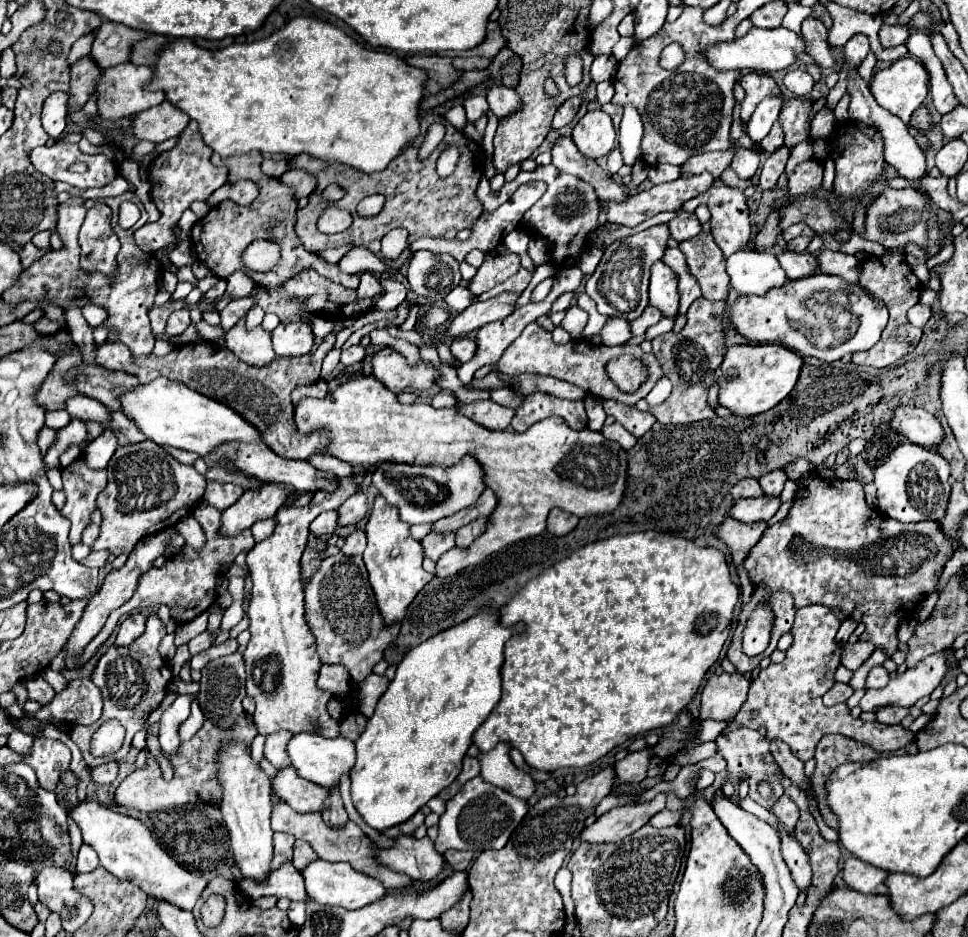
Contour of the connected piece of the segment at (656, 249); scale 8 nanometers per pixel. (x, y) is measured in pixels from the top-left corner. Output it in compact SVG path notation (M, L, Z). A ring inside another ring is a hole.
M654 225L642 233L636 233L636 235L630 235L630 237L624 237L624 239L618 239L614 241L602 255L594 275L588 279L586 283L586 293L596 301L598 305L598 311L602 315L608 315L608 317L620 317L620 319L626 319L626 321L634 321L638 319L644 309L648 307L648 281L650 281L650 267L652 263L660 261L662 255L664 255L664 249L666 249L666 239L670 237L670 231L668 231L668 225Z

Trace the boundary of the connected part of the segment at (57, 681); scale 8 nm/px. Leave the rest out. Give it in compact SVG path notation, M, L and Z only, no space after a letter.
M46 667L42 673L40 673L56 693L60 693L64 687L68 687L68 679L62 675L62 671L52 671L50 667Z

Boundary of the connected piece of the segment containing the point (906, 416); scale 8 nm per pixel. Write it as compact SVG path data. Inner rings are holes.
M900 405L898 409L894 409L890 427L896 433L908 437L912 443L928 449L934 449L944 435L938 419L932 413L914 405Z

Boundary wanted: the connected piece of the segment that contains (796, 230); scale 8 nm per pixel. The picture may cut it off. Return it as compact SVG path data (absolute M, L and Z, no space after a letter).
M796 223L796 225L790 225L786 231L782 231L784 243L788 243L790 239L794 239L798 235L814 235L814 233L812 233L812 229L806 223Z

